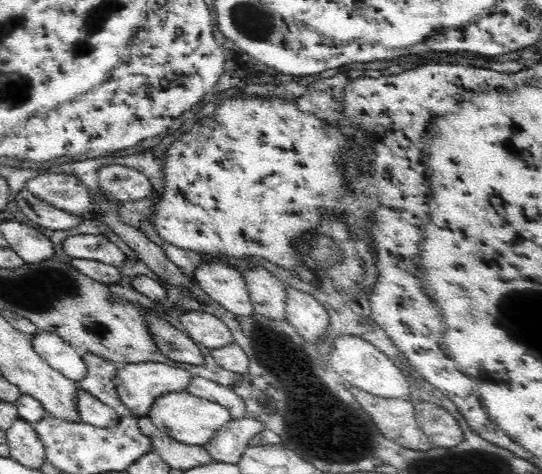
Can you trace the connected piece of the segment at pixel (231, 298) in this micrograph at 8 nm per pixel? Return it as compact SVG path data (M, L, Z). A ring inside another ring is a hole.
M203 263L196 269L195 280L202 291L236 316L253 314L246 282L240 272L222 263Z

